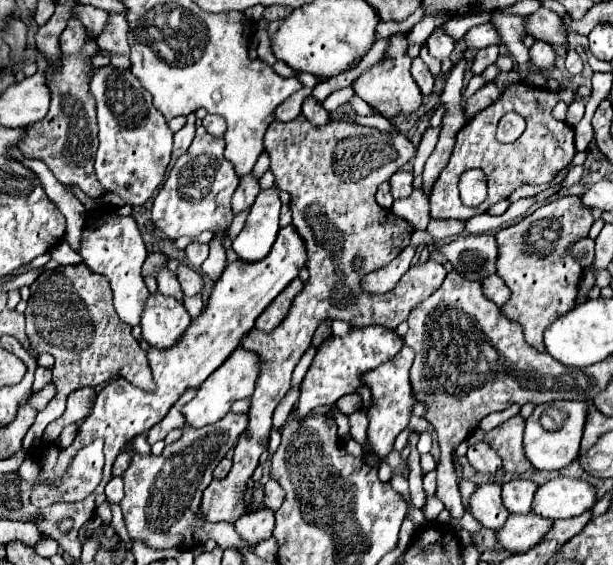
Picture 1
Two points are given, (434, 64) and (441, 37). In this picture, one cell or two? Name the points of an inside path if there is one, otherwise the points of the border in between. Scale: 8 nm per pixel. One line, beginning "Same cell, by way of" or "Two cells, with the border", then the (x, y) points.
Two cells, with the border (426, 43), (429, 47), (429, 53), (431, 54), (431, 56), (439, 60), (442, 60)

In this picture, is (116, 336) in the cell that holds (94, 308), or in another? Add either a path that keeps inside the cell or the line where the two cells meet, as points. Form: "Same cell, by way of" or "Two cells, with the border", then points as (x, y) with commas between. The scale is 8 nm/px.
Same cell, by way of (113, 320)

